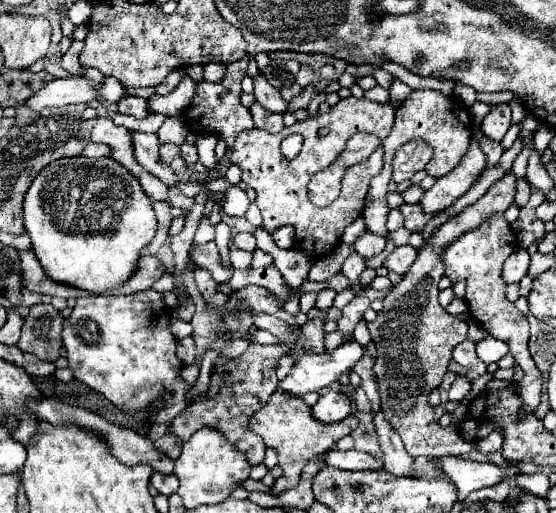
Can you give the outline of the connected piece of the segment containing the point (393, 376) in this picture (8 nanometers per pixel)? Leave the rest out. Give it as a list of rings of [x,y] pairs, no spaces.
[[[513,174],[503,176],[475,204],[467,206],[459,216],[443,224],[433,234],[429,244],[419,250],[417,260],[403,276],[403,280],[385,296],[385,306],[377,314],[377,318],[373,322],[367,322],[367,330],[377,350],[373,372],[381,396],[381,412],[385,414],[385,420],[391,424],[391,428],[401,436],[405,450],[411,456],[463,456],[477,450],[476,442],[461,440],[455,426],[443,428],[435,420],[435,410],[429,404],[427,396],[441,386],[443,376],[447,374],[447,366],[453,358],[451,352],[467,338],[469,328],[465,320],[447,314],[445,308],[437,302],[437,282],[441,280],[443,272],[441,252],[449,242],[457,240],[467,230],[477,228],[491,214],[505,212],[515,202],[515,182],[517,178]]]

